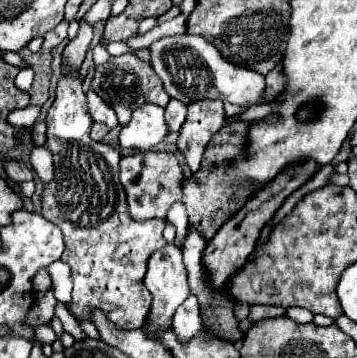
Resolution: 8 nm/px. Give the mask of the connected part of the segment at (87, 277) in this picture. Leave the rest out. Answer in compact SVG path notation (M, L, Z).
M79 22L79 34L65 46L63 58L71 64L73 76L63 72L57 96L47 112L47 142L55 152L55 180L43 188L41 214L57 224L65 236L65 252L61 256L73 270L73 298L67 310L75 320L91 320L93 310L101 310L119 330L135 330L143 326L151 294L143 284L147 260L163 248L163 220L135 222L129 218L125 192L119 182L121 154L103 142L91 140L91 116L87 112L85 92L81 90L79 66L93 38L93 26Z

